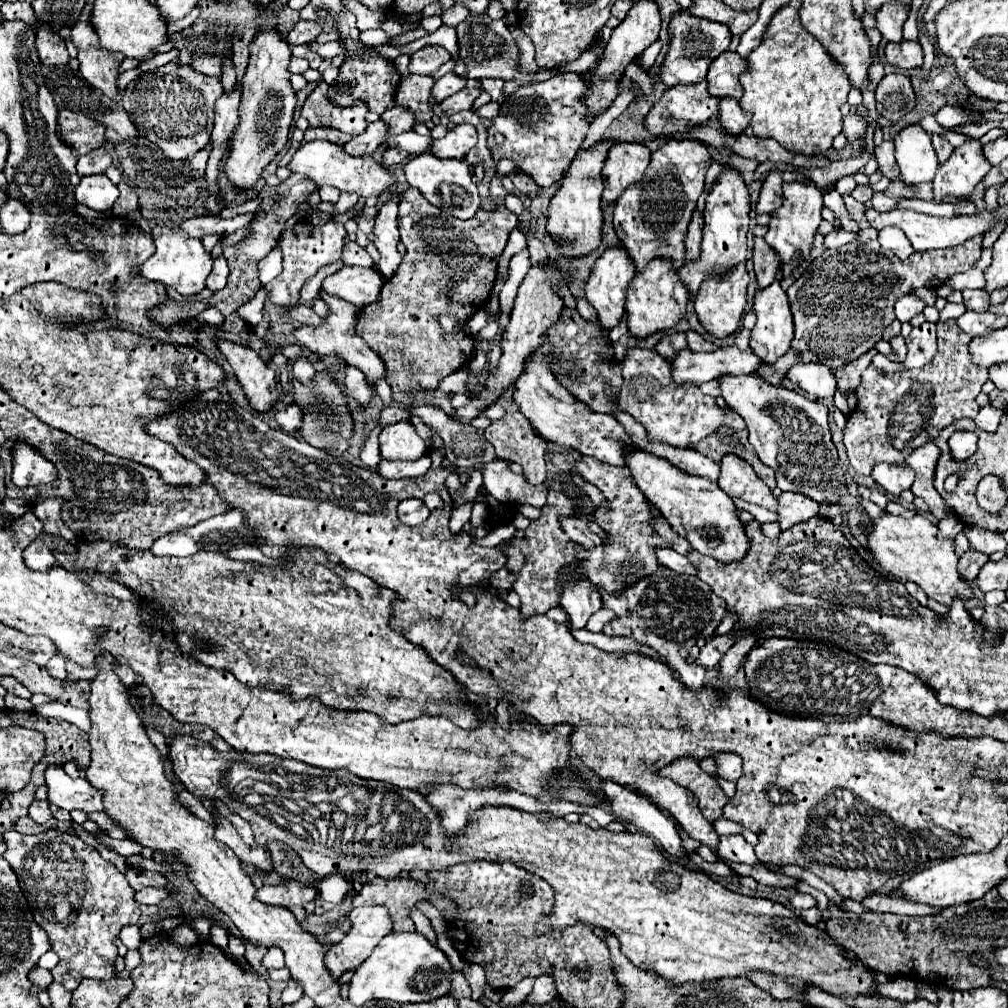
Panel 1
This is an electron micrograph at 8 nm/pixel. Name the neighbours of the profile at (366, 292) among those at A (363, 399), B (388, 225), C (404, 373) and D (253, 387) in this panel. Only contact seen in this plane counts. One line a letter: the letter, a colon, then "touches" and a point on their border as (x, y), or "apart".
A: apart
B: touches (379, 272)
C: touches (379, 297)
D: apart

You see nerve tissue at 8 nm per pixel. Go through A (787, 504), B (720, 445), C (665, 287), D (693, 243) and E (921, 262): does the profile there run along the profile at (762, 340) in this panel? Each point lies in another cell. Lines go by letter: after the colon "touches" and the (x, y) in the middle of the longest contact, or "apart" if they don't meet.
A: apart
B: apart
C: apart
D: apart
E: touches (793, 330)

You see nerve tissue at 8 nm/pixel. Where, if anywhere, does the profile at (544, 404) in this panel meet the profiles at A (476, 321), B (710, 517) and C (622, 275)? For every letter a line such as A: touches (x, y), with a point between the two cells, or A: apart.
A: apart
B: touches (626, 455)
C: apart

